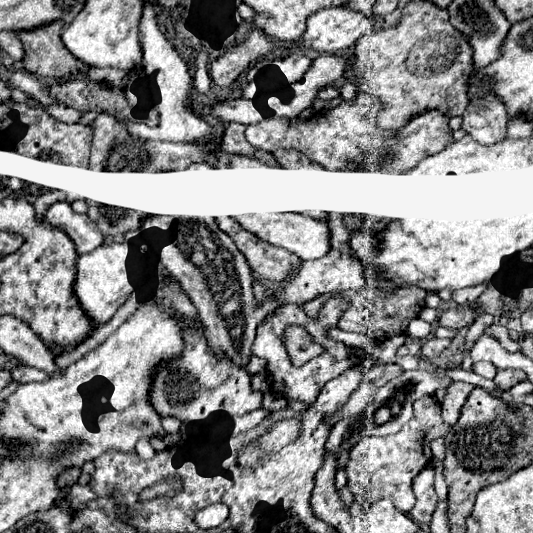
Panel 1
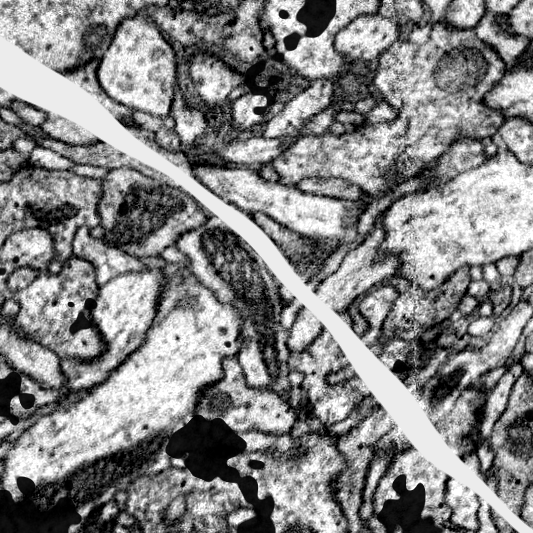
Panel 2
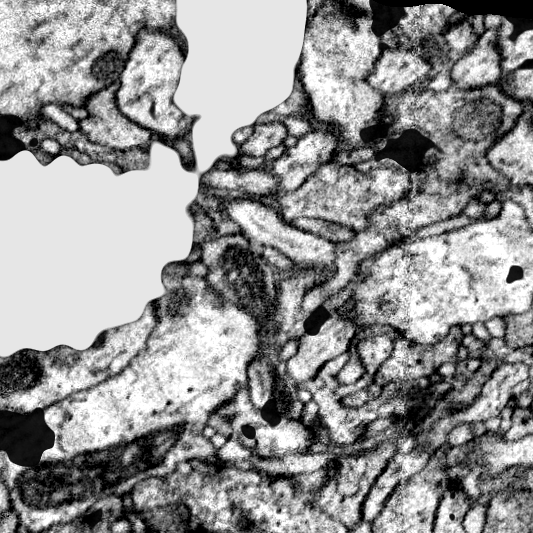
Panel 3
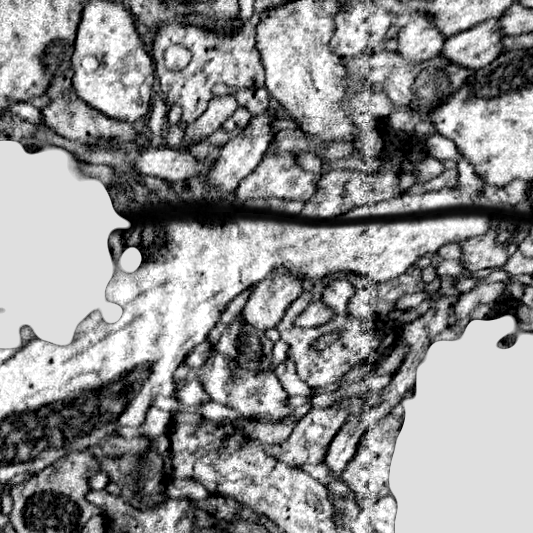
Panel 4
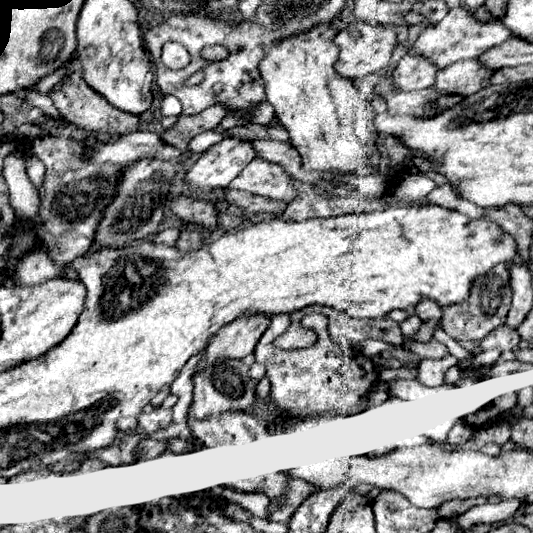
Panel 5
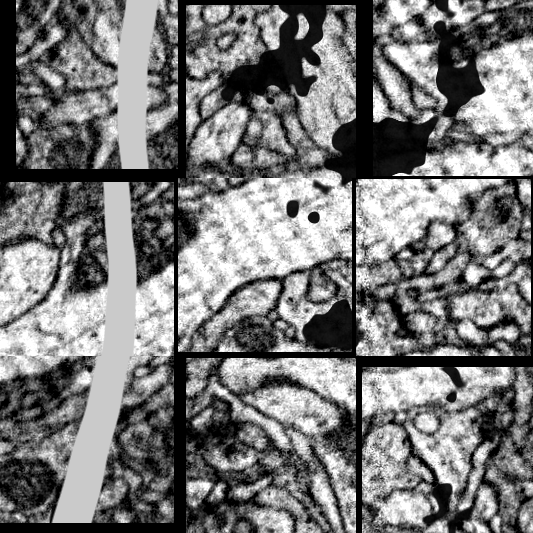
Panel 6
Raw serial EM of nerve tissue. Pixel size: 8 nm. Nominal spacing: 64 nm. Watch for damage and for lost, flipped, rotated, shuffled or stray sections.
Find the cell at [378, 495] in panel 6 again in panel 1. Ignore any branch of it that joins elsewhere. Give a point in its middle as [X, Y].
[380, 467]

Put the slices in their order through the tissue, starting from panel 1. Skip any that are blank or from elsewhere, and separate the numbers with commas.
1, 2, 3, 4, 5, 6

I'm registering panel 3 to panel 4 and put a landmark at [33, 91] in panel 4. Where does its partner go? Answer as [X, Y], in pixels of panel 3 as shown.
[81, 106]

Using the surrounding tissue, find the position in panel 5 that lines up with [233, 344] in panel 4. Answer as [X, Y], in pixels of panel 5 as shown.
[208, 371]

